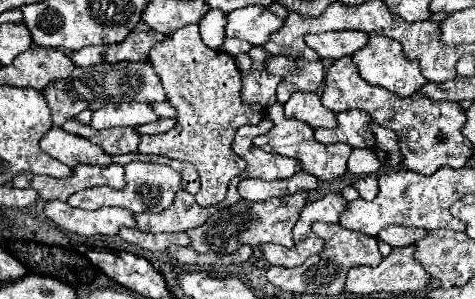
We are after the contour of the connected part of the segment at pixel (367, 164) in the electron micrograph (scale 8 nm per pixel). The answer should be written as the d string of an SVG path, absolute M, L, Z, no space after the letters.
M354 149L350 159L348 159L348 171L354 177L362 177L362 175L370 175L376 173L380 169L380 163L374 155L374 151L368 149Z

